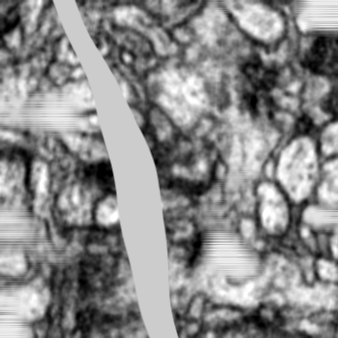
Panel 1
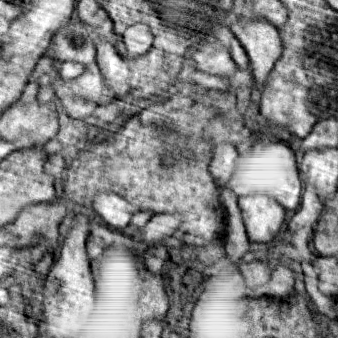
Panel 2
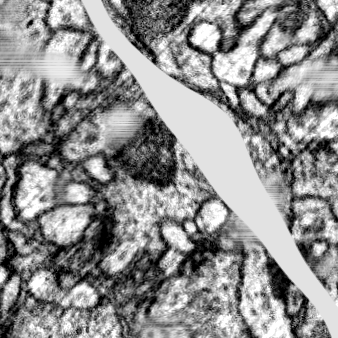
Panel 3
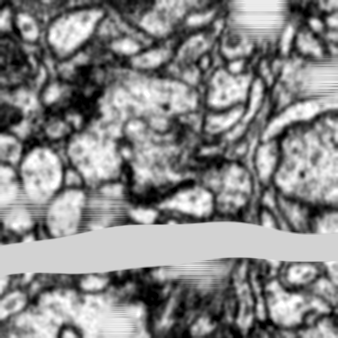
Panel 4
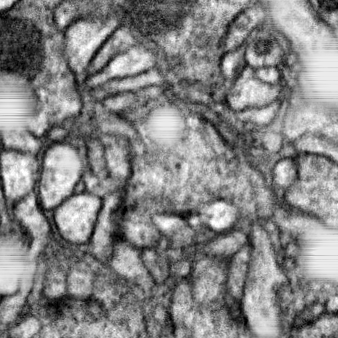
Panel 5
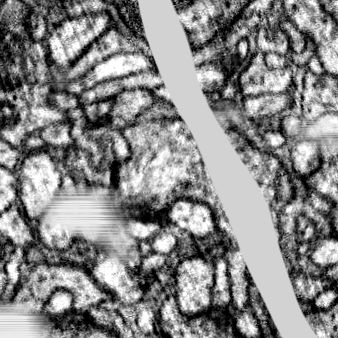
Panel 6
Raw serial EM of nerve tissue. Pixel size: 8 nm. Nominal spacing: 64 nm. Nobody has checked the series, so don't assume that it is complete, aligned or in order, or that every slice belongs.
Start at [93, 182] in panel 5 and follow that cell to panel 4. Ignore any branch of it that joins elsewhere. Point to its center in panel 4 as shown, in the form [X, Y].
[118, 190]

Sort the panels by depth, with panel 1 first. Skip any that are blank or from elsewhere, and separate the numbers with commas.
1, 4, 6, 5, 2, 3

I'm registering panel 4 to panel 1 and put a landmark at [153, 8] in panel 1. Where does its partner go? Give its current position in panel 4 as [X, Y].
[171, 16]

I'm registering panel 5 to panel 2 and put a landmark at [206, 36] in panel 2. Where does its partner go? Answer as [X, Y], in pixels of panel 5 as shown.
[136, 38]

